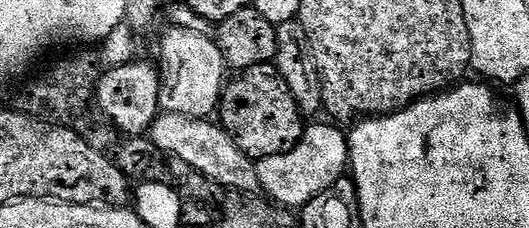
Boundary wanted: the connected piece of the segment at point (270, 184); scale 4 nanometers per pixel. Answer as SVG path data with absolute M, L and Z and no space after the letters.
M331 122L316 123L307 128L304 138L294 149L286 153L278 153L278 157L266 157L256 163L256 177L261 188L265 187L267 198L289 209L302 209L314 197L318 197L323 191L328 191L349 170L348 135L340 132Z

